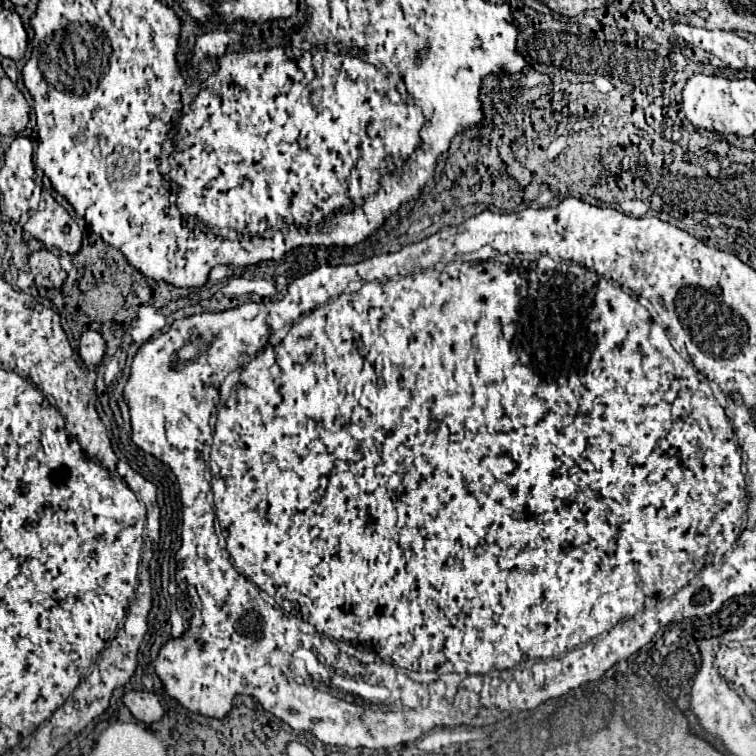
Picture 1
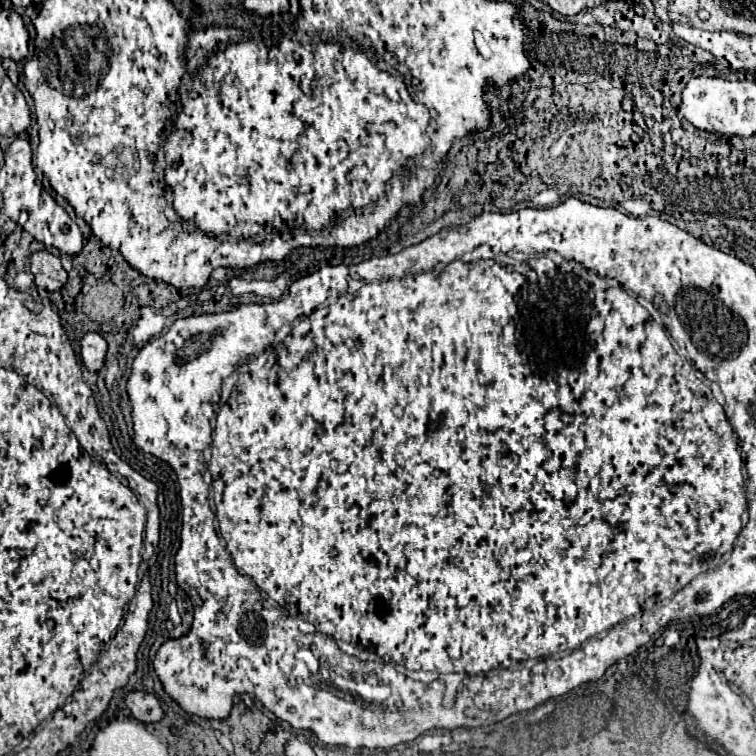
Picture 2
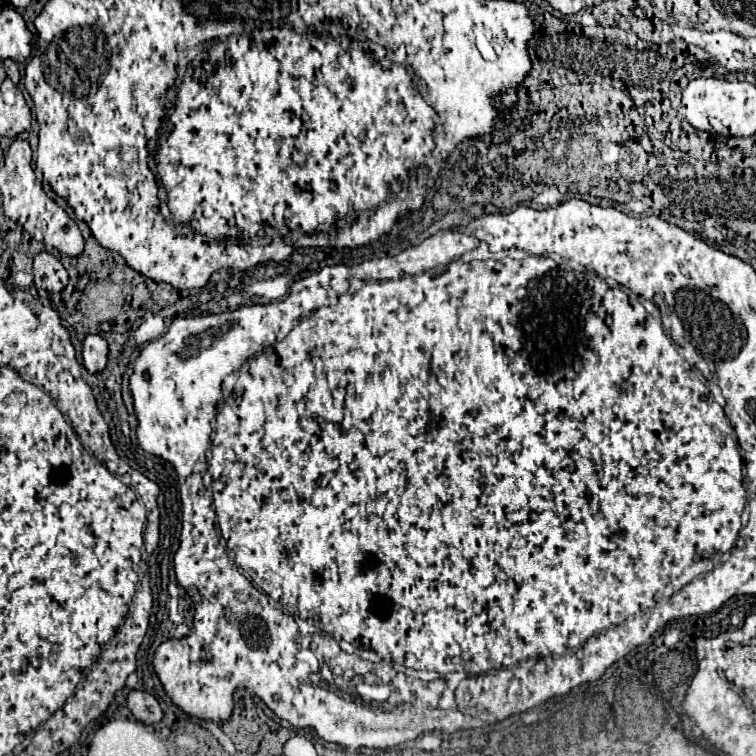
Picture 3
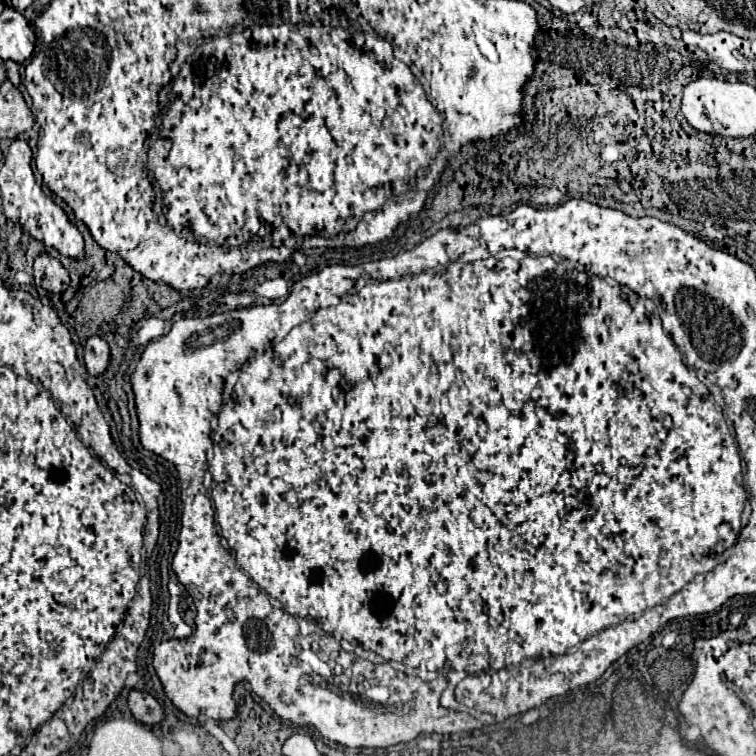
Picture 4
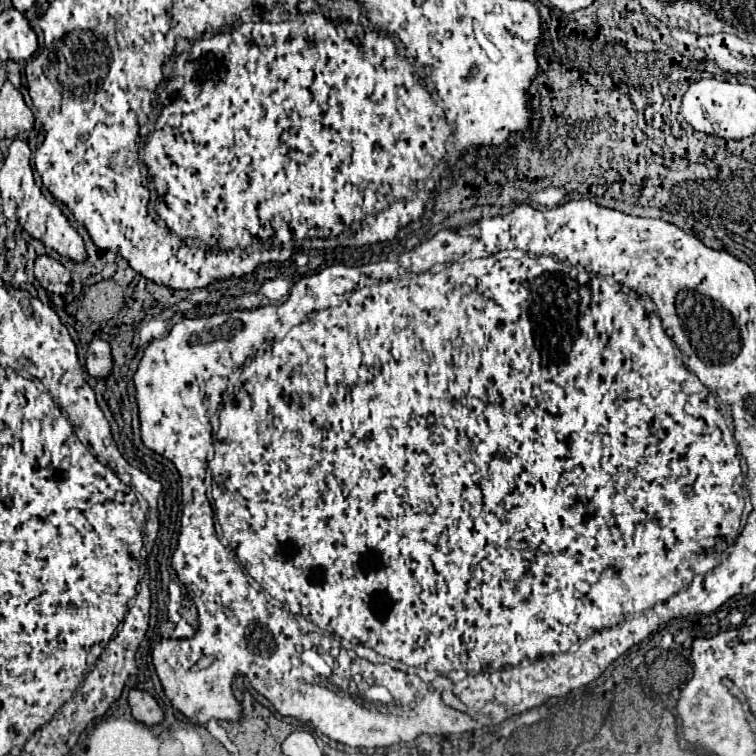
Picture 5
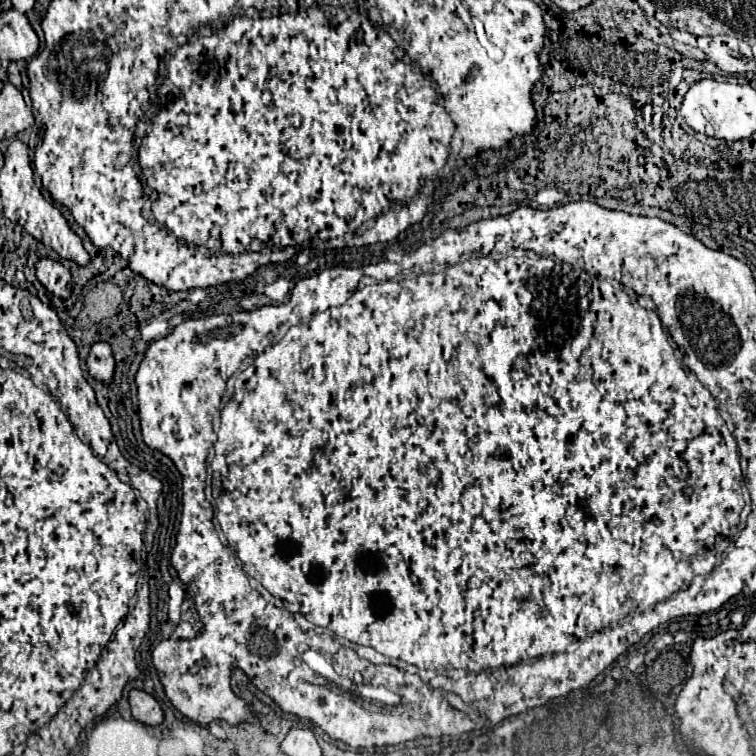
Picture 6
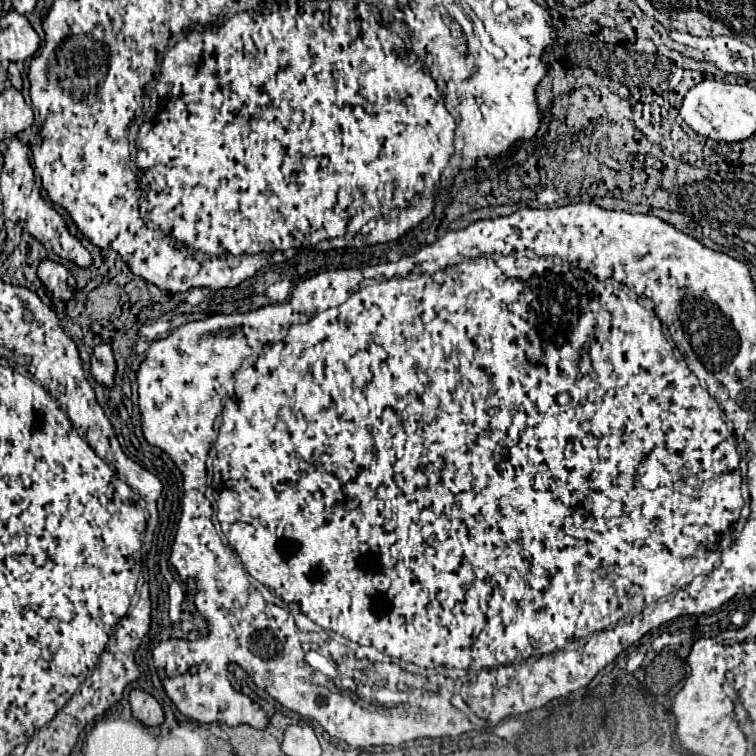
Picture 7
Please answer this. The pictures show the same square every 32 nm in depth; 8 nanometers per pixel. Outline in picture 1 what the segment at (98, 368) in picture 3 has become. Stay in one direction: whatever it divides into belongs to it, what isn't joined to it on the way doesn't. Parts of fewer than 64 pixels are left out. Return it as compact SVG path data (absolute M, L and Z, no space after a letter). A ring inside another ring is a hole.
M84 332L80 338L80 358L84 360L88 370L94 370L100 366L102 356L106 352L106 342L98 332Z

